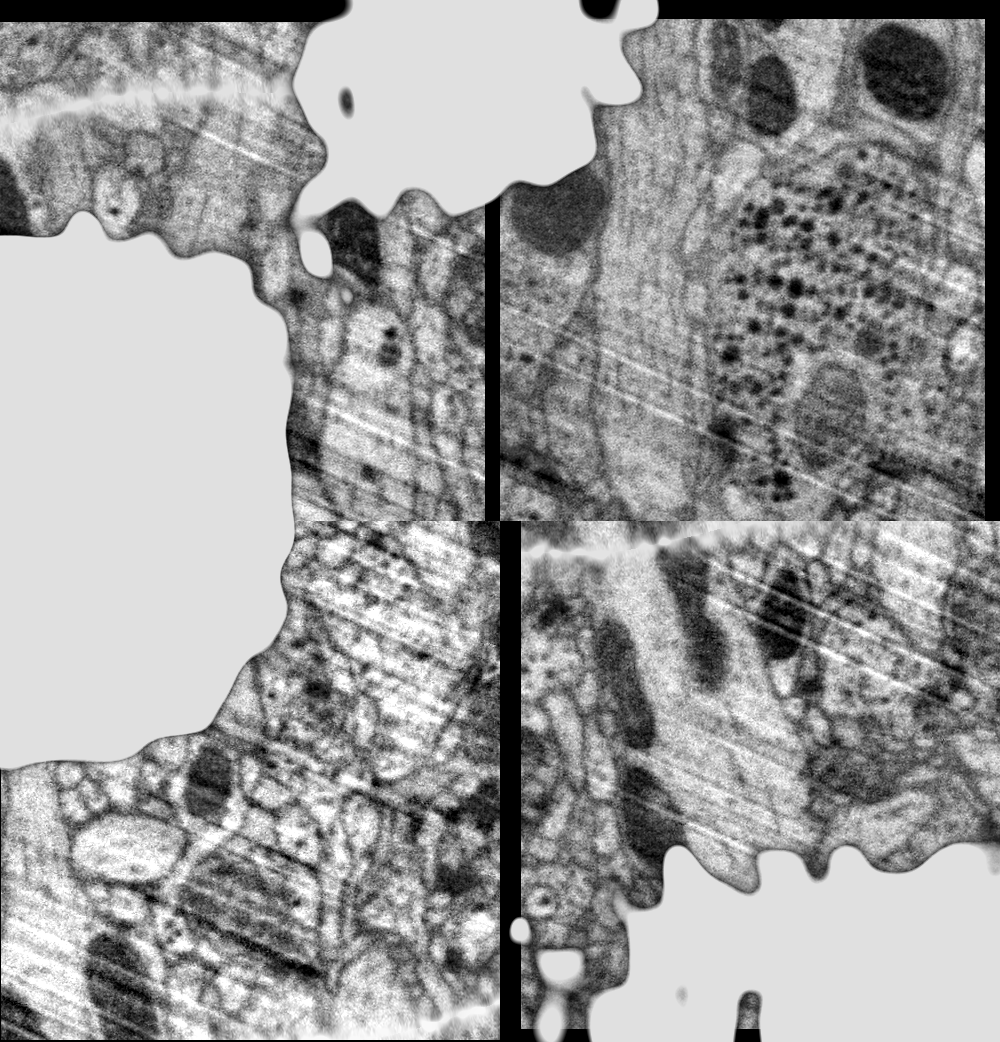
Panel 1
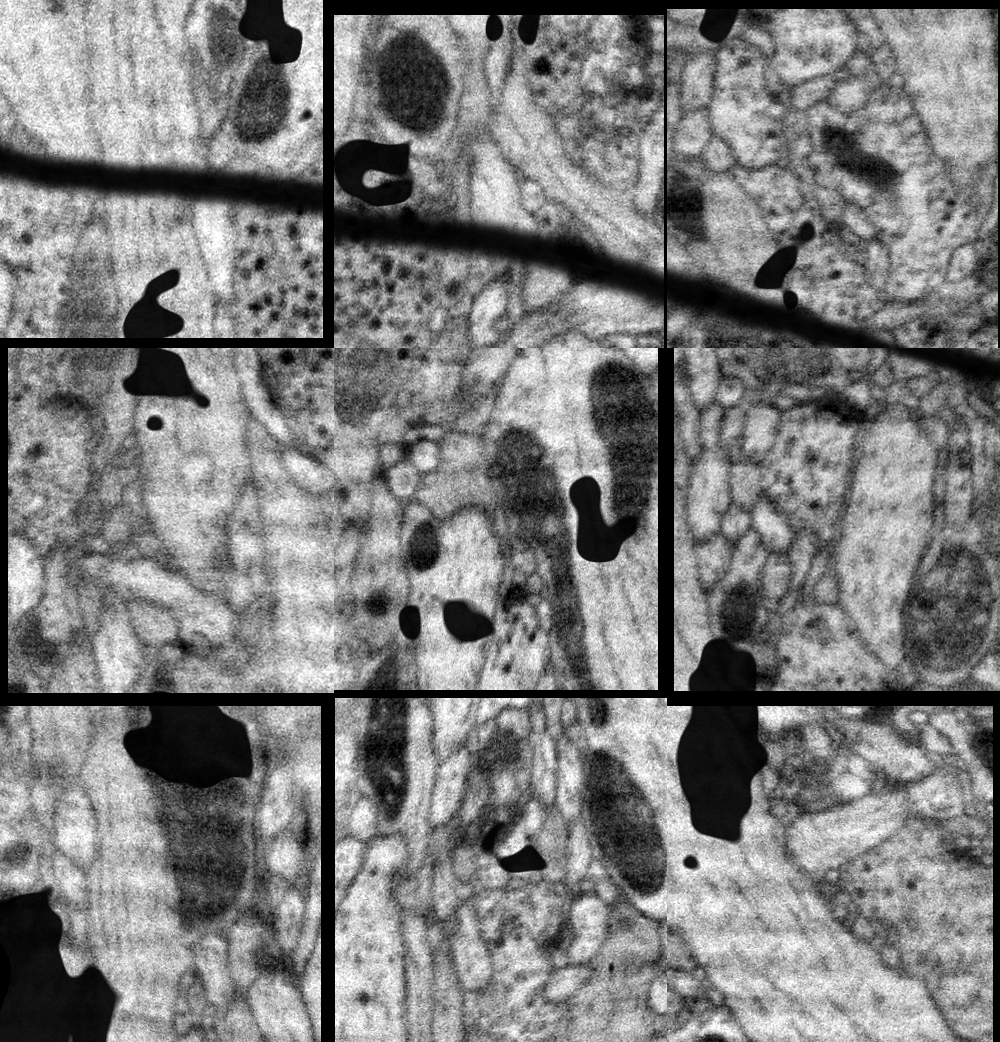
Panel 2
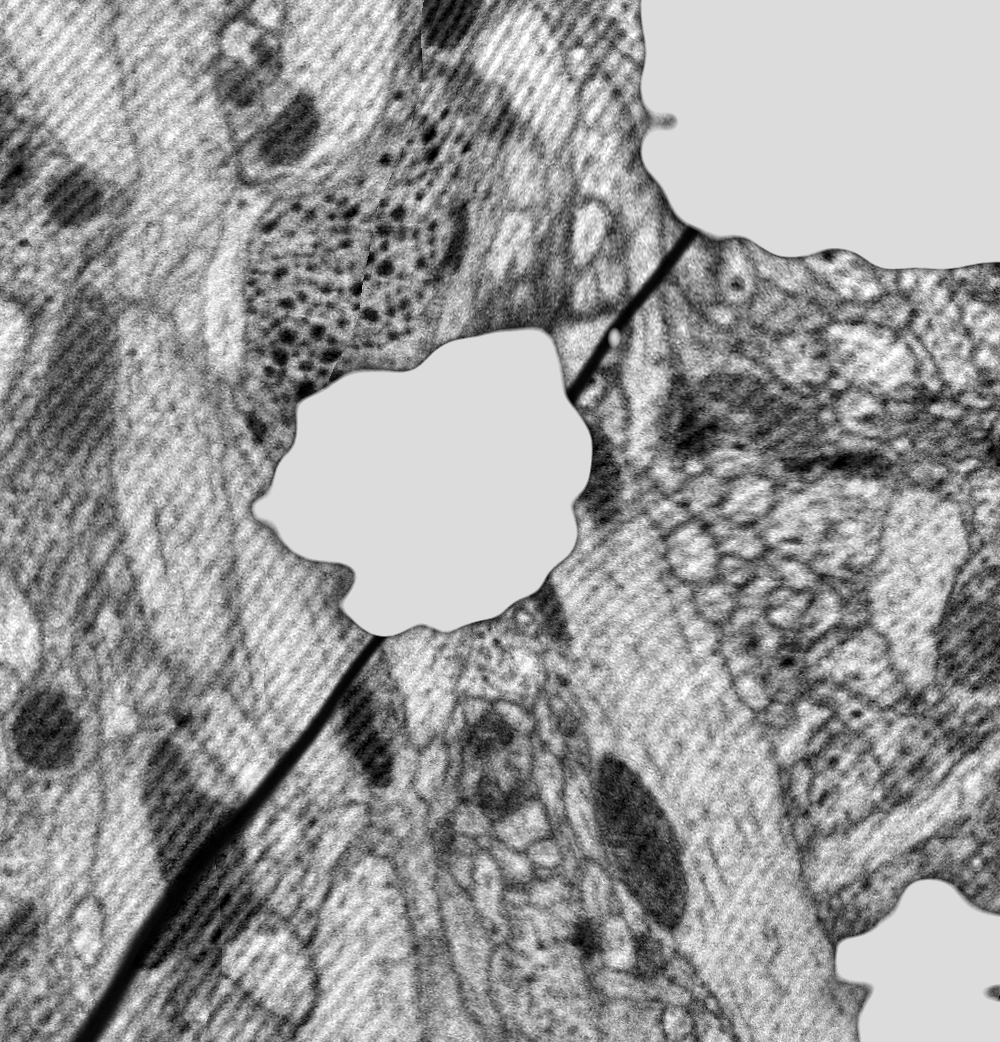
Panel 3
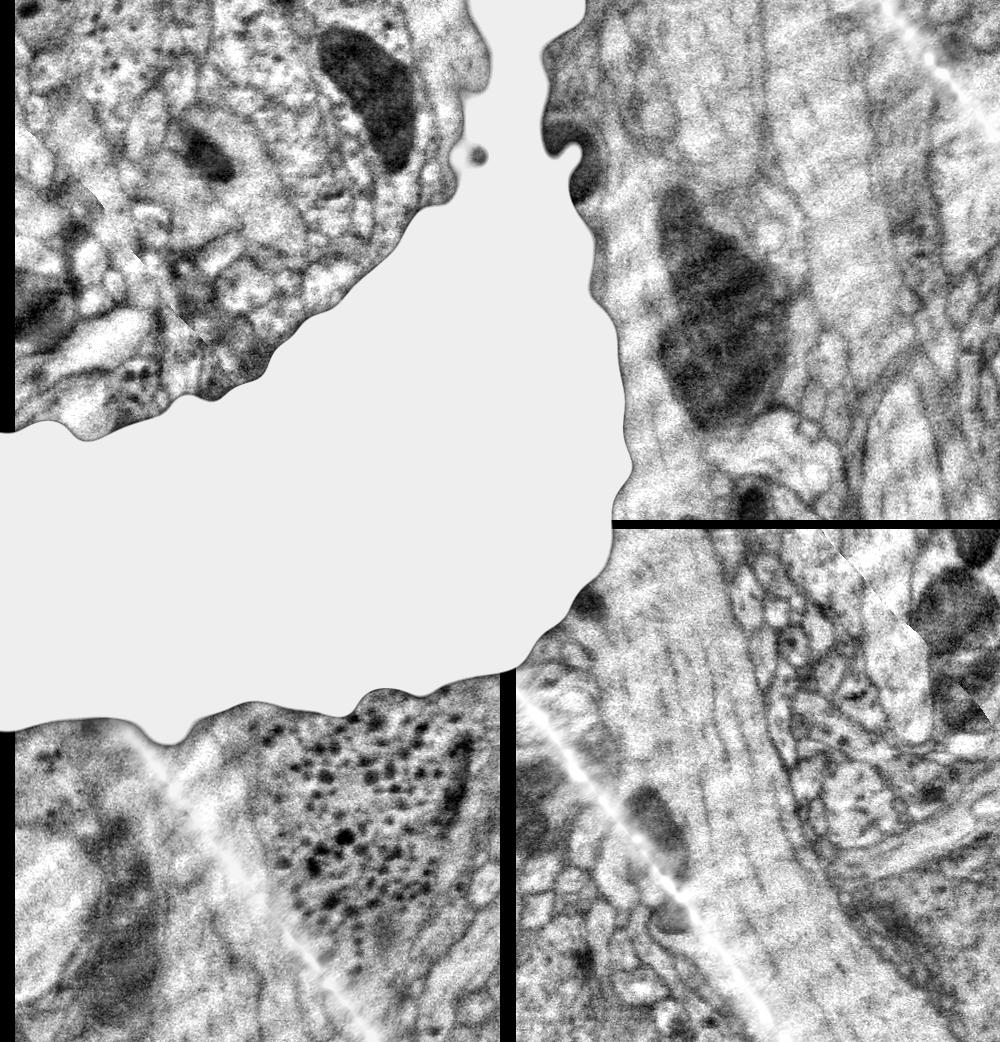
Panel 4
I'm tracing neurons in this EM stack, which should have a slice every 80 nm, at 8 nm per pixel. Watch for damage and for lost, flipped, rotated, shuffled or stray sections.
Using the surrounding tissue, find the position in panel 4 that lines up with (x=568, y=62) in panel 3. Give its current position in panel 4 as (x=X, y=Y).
(x=26, y=106)

